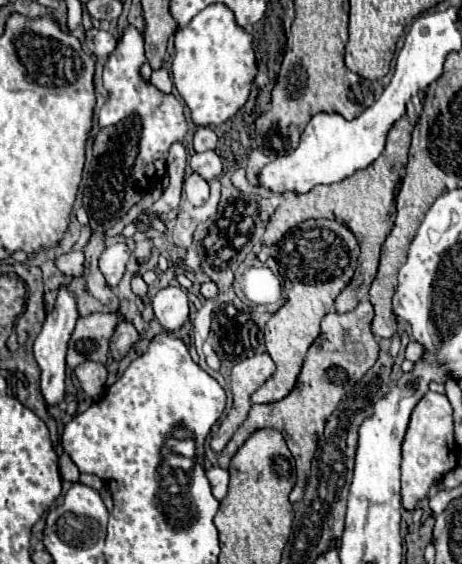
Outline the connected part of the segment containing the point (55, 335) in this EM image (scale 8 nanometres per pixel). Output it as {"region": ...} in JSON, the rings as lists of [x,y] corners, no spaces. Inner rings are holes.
{"region":[[[61,286],[59,288],[59,296],[57,296],[57,302],[55,302],[55,308],[53,312],[47,316],[39,336],[35,338],[35,344],[33,344],[33,352],[35,352],[35,360],[37,364],[41,366],[41,392],[43,392],[43,398],[49,406],[53,404],[59,404],[65,397],[65,379],[66,379],[66,352],[67,342],[75,330],[75,322],[79,318],[79,312],[77,312],[77,304],[75,304],[75,298],[73,294]]]}

